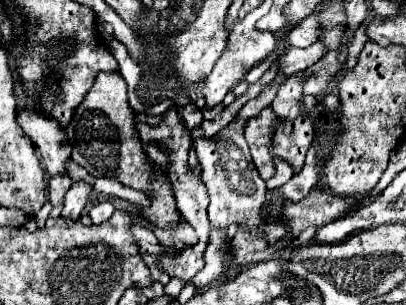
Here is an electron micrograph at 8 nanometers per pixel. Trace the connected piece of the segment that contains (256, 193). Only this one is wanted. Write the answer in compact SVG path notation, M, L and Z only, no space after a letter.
M237 114L233 122L229 122L219 134L217 142L207 140L201 128L191 132L193 146L201 166L201 178L209 190L209 222L213 228L227 228L229 224L245 224L249 228L259 226L259 210L265 204L265 180L259 176L257 168L253 166L243 128L245 128L245 114Z

